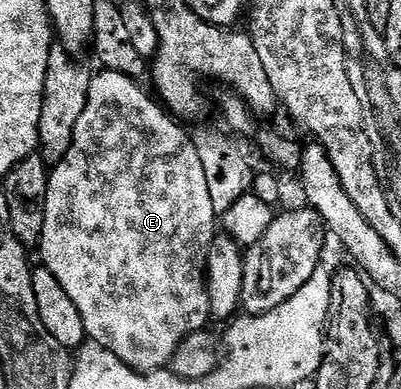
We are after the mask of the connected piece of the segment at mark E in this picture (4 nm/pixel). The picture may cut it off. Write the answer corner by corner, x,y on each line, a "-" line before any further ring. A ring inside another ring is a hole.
98,71
90,81
88,89
88,105
84,105
84,113
80,113
80,121
76,121
76,133
72,137
72,145
66,156
53,164
48,181
48,193
44,205
44,225
42,229
41,266
46,267
60,281
64,293
72,297
72,305
80,309
80,321
84,321
86,338
91,343
104,345
108,353
116,353
124,365
133,371
161,371
169,364
176,349
192,333
203,330
206,322
211,322
210,302
206,288
206,254
216,238
216,214
213,211
211,194
208,193
207,178
204,177
203,166
196,145
191,139
191,132
182,127
175,116
171,115
157,98
146,96
147,88
135,83
124,73

